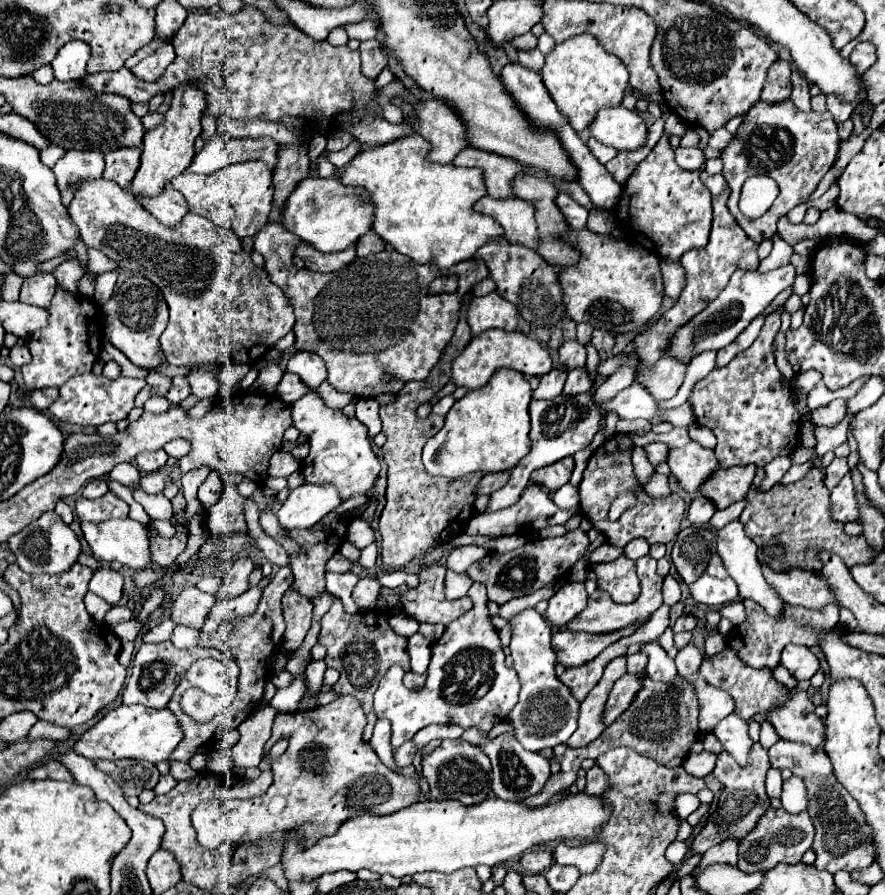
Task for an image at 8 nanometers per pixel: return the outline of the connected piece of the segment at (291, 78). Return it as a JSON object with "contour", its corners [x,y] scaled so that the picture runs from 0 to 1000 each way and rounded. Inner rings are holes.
{"contour":[[[277,7],[266,18],[256,18],[254,13],[214,16],[209,27],[200,34],[193,49],[198,54],[200,65],[195,67],[195,72],[191,72],[191,76],[177,92],[155,89],[150,85],[150,80],[146,80],[144,76],[137,76],[132,80],[96,83],[89,89],[96,98],[101,98],[110,105],[132,105],[132,107],[141,107],[148,114],[168,114],[171,107],[175,107],[177,103],[193,103],[195,98],[205,96],[211,89],[223,89],[225,96],[234,105],[232,127],[241,127],[245,132],[261,130],[261,132],[270,132],[270,134],[286,134],[286,132],[299,130],[302,134],[308,134],[308,136],[318,136],[318,132],[324,127],[333,130],[333,132],[345,132],[345,134],[354,134],[360,127],[358,145],[363,145],[363,147],[376,139],[376,134],[383,125],[417,127],[415,116],[424,107],[421,89],[417,89],[408,83],[408,67],[406,67],[403,56],[394,56],[392,51],[379,54],[369,45],[358,47],[358,45],[345,40],[342,36],[338,36],[331,27],[315,29],[315,31],[306,29],[299,22],[299,18],[286,7]],[[259,58],[263,58],[263,67],[259,74],[259,87],[252,89],[250,74]]]}

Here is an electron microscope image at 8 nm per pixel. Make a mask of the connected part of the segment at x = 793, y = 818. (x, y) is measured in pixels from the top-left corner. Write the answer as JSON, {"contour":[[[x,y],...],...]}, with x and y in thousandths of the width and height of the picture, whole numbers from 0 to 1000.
{"contour":[[[869,903],[851,930],[842,934],[842,939],[835,939],[835,963],[833,970],[849,977],[849,974],[862,974],[869,970],[876,970],[878,965],[903,965],[907,954],[916,947],[919,941],[919,918],[912,907],[892,909],[887,903]]]}

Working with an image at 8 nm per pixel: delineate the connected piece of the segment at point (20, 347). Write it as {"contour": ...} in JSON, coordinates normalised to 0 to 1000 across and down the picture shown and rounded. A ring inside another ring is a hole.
{"contour":[[[21,380],[12,390],[11,390],[11,403],[16,409],[25,410],[32,407],[35,403],[35,394],[32,389],[31,382],[27,380]]]}

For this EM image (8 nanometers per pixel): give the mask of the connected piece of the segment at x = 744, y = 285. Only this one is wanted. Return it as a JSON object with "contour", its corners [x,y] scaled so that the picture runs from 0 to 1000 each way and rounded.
{"contour":[[[894,295],[864,306],[844,304],[844,302],[828,304],[819,324],[797,346],[792,346],[788,353],[783,353],[783,358],[772,362],[760,373],[760,380],[756,380],[756,389],[751,396],[769,404],[781,404],[781,400],[790,398],[797,391],[815,391],[824,387],[846,364],[846,360],[873,337],[873,333],[880,326],[885,326],[889,320],[896,317],[896,313],[898,313],[898,299]]]}

